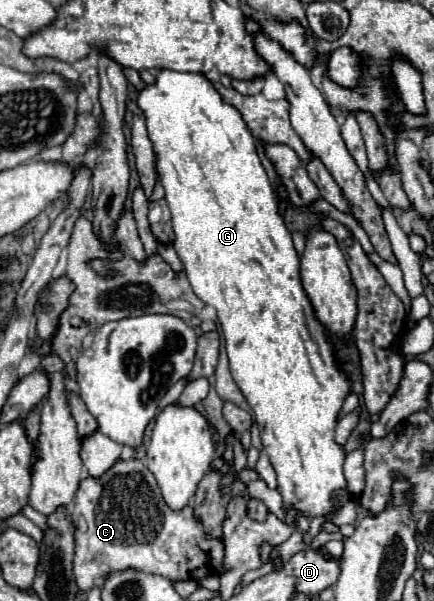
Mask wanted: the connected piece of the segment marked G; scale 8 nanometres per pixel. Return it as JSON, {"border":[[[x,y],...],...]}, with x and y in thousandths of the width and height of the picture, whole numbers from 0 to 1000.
{"border":[[[369,116],[359,140],[336,143],[318,156],[318,176],[336,193],[341,223],[364,260],[359,280],[396,353],[396,379],[406,386],[396,409],[424,439],[447,489],[470,506],[493,509],[502,522],[535,629],[585,686],[608,752],[641,792],[654,845],[677,845],[705,862],[770,859],[779,855],[770,819],[797,815],[788,789],[797,752],[774,739],[770,715],[806,652],[806,626],[783,616],[760,552],[728,529],[696,479],[687,423],[668,383],[641,353],[631,313],[599,273],[590,233],[553,186],[521,173],[465,123]]]}

